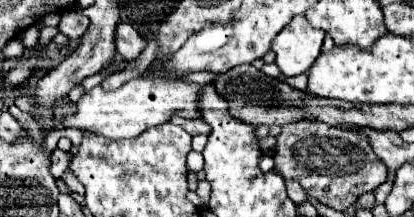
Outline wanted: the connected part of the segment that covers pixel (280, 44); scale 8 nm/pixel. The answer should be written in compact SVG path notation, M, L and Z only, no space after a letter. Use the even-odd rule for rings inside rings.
M295 16L291 20L291 24L287 24L287 28L283 28L283 32L279 32L279 36L275 36L275 40L273 40L273 52L277 54L275 64L279 64L279 70L285 76L299 76L299 74L307 72L313 66L313 62L317 60L317 56L321 54L323 38L325 38L323 30L311 28L307 24L305 16Z

